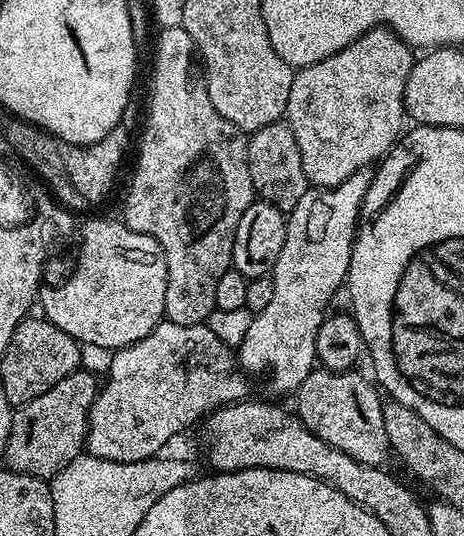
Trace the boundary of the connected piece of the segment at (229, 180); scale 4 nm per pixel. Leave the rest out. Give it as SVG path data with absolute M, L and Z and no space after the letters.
M168 26L157 31L158 43L154 46L154 79L150 82L150 111L146 114L146 127L142 130L142 143L138 146L138 163L134 166L134 175L130 178L130 191L126 194L126 215L124 221L129 230L152 236L156 244L164 252L166 261L166 295L164 296L165 321L175 322L181 326L201 326L216 308L216 292L214 285L224 276L224 272L232 266L232 248L236 236L236 224L240 224L240 216L256 201L252 176L248 172L246 159L247 139L216 108L212 108L212 100L206 91L206 80L203 67L196 57L192 36L180 26Z

